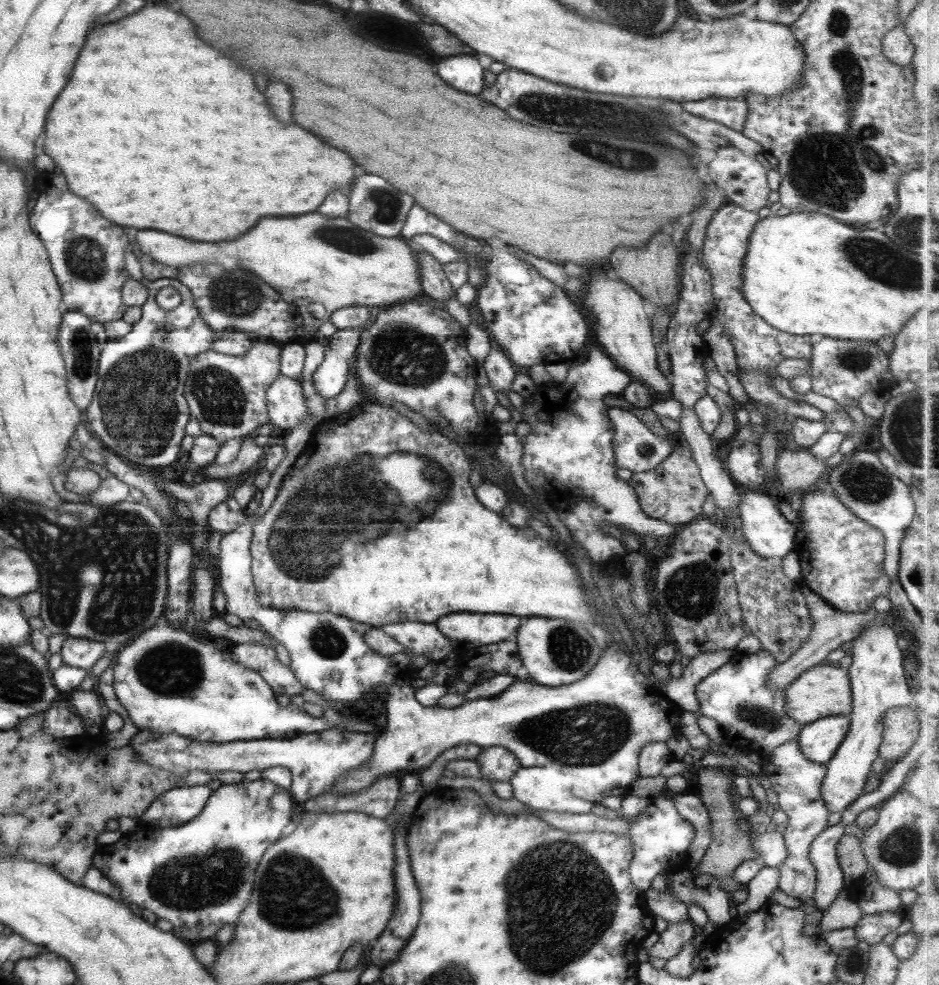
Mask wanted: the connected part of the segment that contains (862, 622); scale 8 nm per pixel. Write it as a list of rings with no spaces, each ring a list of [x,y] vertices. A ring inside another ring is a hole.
[[[801,580],[797,583],[797,588],[803,594],[805,599],[805,605],[809,609],[809,617],[813,626],[812,634],[805,638],[805,642],[793,652],[785,660],[785,662],[779,662],[775,668],[771,668],[771,672],[765,676],[765,683],[769,689],[785,689],[799,674],[805,672],[807,668],[811,668],[813,665],[819,665],[825,663],[826,654],[833,649],[839,649],[839,646],[843,642],[852,641],[860,636],[862,630],[875,622],[877,614],[874,610],[866,612],[841,612],[833,609],[829,606],[819,595],[813,593],[809,587]]]

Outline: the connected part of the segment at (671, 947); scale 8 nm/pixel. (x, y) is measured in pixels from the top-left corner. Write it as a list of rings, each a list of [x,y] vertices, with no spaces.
[[[689,918],[685,922],[667,924],[665,930],[658,934],[657,942],[651,948],[645,950],[648,958],[647,962],[650,963],[650,960],[655,959],[655,957],[665,961],[669,960],[679,952],[683,945],[690,942],[697,931],[698,929]]]

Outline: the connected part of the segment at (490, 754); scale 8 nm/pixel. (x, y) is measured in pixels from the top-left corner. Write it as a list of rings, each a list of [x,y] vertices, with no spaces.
[[[499,746],[479,747],[474,763],[478,765],[482,778],[488,781],[507,782],[519,768],[516,756]]]

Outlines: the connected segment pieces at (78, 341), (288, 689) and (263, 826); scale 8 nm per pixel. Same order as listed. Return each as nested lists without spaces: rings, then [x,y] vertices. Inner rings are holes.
[[[63,310],[59,332],[57,333],[57,346],[63,358],[66,372],[67,394],[71,402],[79,408],[81,412],[87,408],[95,385],[97,384],[97,364],[101,350],[97,345],[95,333],[91,331],[91,320],[81,312]]]
[[[245,643],[227,646],[227,648],[231,653],[231,659],[261,676],[275,696],[286,694],[290,697],[303,690],[291,669],[279,663],[273,647]]]
[[[243,779],[238,783],[213,785],[211,795],[205,805],[191,820],[171,826],[163,830],[147,832],[147,858],[145,858],[145,832],[141,830],[131,834],[121,834],[113,845],[98,845],[92,855],[93,866],[101,871],[104,877],[111,881],[119,892],[121,900],[127,900],[139,906],[142,910],[153,912],[159,920],[167,920],[171,924],[171,932],[179,939],[205,941],[215,937],[217,929],[223,924],[235,928],[235,921],[245,904],[249,902],[249,892],[253,888],[253,872],[259,864],[265,849],[271,843],[277,842],[281,830],[293,820],[295,806],[293,793],[281,788],[267,779]]]

